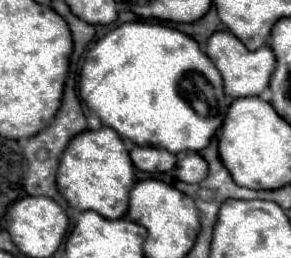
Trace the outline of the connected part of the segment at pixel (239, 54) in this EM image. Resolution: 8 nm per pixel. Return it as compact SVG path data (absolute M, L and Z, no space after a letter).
M215 31L205 45L205 53L207 57L217 65L221 77L223 77L223 87L225 93L229 97L247 97L247 95L259 95L267 85L269 85L269 77L273 73L273 65L275 65L275 57L273 51L263 45L257 51L249 51L245 49L245 45L241 45L241 41L237 41L237 37L233 37L233 33L229 31Z

